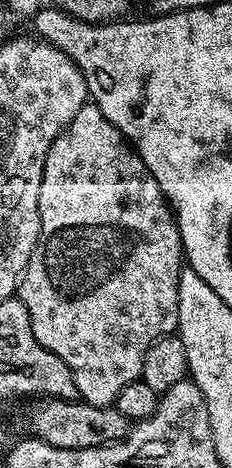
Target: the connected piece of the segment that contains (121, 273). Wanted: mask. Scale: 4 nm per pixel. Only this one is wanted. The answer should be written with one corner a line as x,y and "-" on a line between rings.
85,105
69,121
69,125
53,141
49,153
45,157
45,169
41,177
41,197
39,198
39,240
29,257
27,267
23,271
23,278
19,281
17,288
17,298
29,309
29,321
33,325
33,337
45,345
73,373
73,381
79,390
79,399
89,405
101,405
110,407
115,402
117,393
125,389
134,379
140,378
143,374
143,358
148,349
162,339
165,335
170,335
178,328
177,295
179,272
185,266
185,256
183,254
183,242
179,236
179,227
175,224
174,214
168,204
167,198
163,196
163,191
157,185
153,173
141,161
139,152
124,139
123,135
101,113
101,109
94,105

